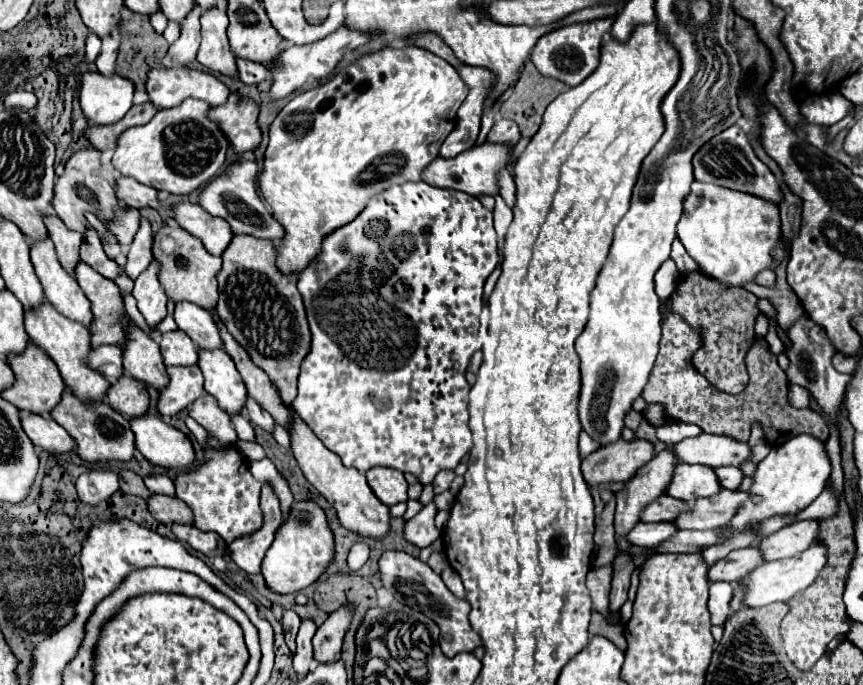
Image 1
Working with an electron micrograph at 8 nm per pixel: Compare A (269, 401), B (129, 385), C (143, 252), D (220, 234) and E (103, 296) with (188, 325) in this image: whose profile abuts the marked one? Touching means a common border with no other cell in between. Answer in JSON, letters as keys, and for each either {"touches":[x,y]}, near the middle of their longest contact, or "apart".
{"A":{"touches":[217,329]},"B":"apart","C":"apart","D":"apart","E":"apart"}

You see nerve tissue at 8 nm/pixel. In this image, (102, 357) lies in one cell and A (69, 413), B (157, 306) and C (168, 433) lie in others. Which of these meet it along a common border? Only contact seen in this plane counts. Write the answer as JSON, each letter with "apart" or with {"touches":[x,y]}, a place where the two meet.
{"A":"apart","B":"apart","C":"apart"}

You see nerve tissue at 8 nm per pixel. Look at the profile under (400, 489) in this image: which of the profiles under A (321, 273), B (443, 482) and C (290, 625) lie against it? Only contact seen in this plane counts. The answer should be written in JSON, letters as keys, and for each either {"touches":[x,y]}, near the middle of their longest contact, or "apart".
{"A":{"touches":[384,467]},"B":"apart","C":"apart"}

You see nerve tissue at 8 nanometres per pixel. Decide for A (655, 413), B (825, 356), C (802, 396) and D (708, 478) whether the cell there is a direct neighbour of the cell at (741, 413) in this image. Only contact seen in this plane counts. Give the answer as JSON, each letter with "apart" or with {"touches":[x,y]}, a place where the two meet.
{"A":{"touches":[662,407]},"B":{"touches":[787,377]},"C":{"touches":[791,404]},"D":"apart"}

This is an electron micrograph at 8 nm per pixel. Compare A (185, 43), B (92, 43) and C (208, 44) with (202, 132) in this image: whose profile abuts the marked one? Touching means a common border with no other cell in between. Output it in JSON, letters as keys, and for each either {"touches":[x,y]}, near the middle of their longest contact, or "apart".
{"A":"apart","B":"apart","C":"apart"}

